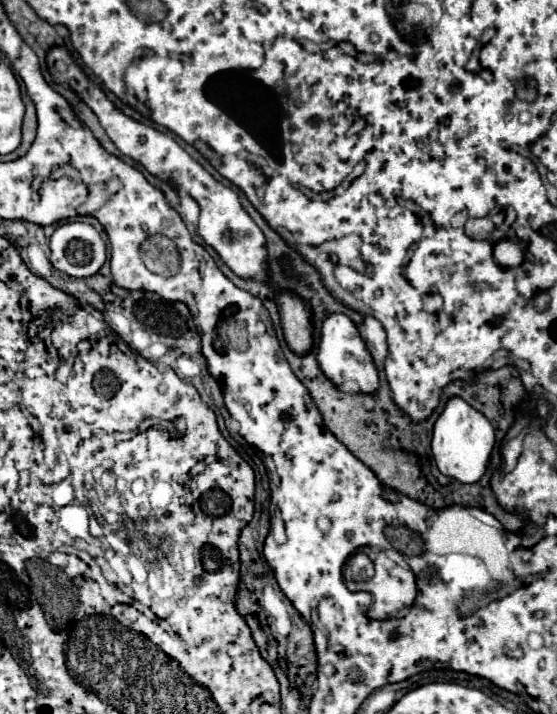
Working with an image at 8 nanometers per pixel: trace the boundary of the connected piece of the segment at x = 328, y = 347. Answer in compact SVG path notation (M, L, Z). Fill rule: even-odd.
M332 315L324 321L318 345L318 363L326 377L332 379L332 383L336 385L342 385L344 381L356 381L362 393L372 393L378 389L378 373L372 363L372 357L358 335L358 329L354 329L354 323L346 315Z

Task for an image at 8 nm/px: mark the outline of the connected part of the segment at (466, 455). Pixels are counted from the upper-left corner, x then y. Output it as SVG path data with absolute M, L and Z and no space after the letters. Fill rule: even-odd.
M454 397L446 403L446 409L438 417L434 425L434 435L432 435L432 453L438 463L438 469L452 477L458 479L460 483L476 483L482 473L486 471L490 451L494 447L494 429L490 421L472 409L464 399Z

